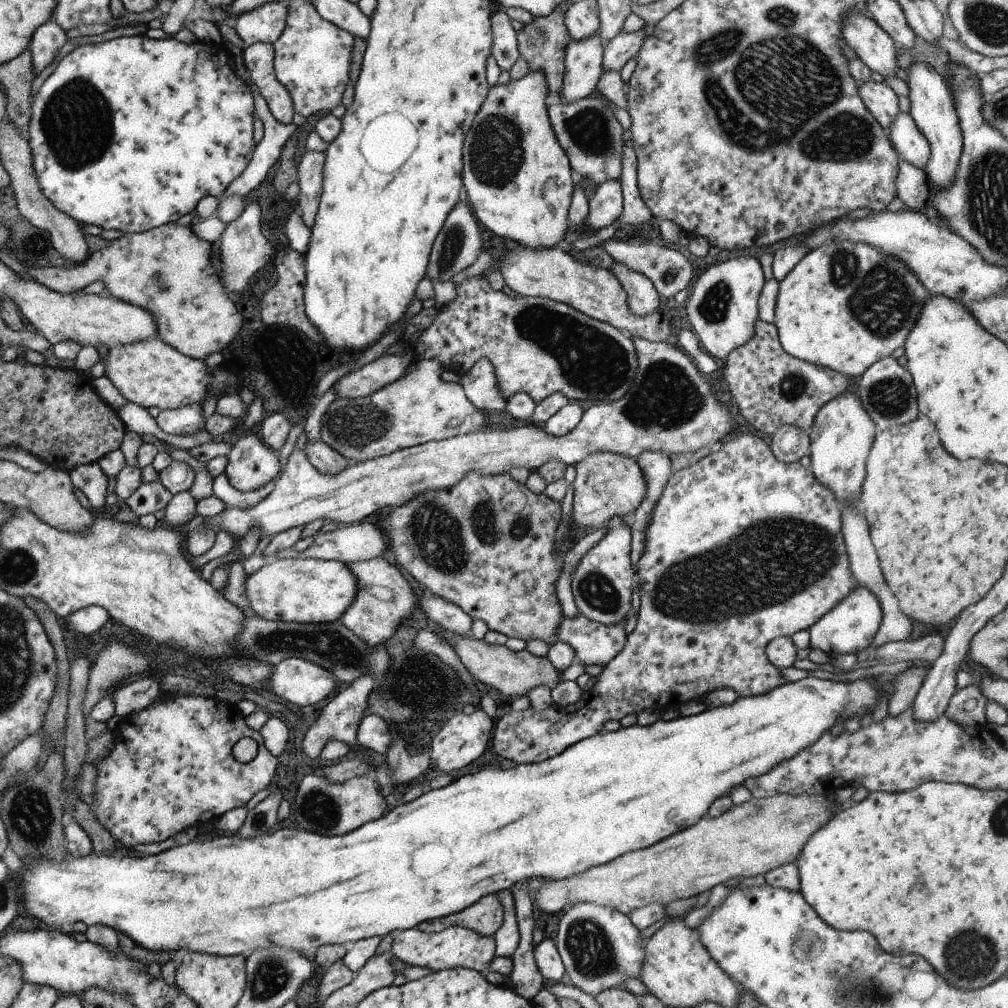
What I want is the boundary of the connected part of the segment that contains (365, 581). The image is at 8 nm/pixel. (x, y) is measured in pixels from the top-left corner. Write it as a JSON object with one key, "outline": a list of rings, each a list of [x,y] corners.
{"outline":[[[381,558],[370,560],[356,560],[356,562],[344,562],[346,568],[350,568],[357,577],[357,599],[352,607],[339,620],[346,628],[357,633],[366,644],[380,646],[390,640],[396,632],[396,628],[411,618],[410,614],[418,608],[418,596],[410,582],[402,576],[396,566],[389,564]]]}

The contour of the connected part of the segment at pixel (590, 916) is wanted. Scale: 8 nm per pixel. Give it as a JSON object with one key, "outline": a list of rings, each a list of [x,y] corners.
{"outline":[[[578,902],[562,912],[556,930],[556,948],[566,978],[589,996],[600,996],[610,988],[623,988],[630,977],[640,980],[642,964],[646,958],[646,941],[640,936],[642,930],[636,928],[629,918],[610,906]]]}

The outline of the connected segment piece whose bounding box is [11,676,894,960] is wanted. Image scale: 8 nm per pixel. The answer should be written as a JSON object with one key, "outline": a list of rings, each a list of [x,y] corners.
{"outline":[[[888,676],[887,679],[860,678],[845,682],[807,677],[795,682],[786,681],[774,690],[770,690],[768,696],[738,697],[736,702],[732,702],[730,706],[718,706],[718,708],[706,710],[696,716],[686,716],[686,718],[680,716],[680,718],[666,720],[666,722],[658,720],[650,726],[640,726],[639,722],[630,728],[618,728],[616,732],[604,730],[604,734],[590,736],[582,742],[570,746],[560,756],[554,756],[540,764],[514,766],[510,770],[482,770],[472,776],[462,776],[456,782],[452,782],[450,786],[432,790],[432,792],[420,796],[418,800],[414,800],[412,804],[398,806],[388,814],[384,814],[381,820],[371,821],[365,825],[366,828],[358,828],[358,832],[350,832],[346,835],[322,836],[316,832],[284,828],[274,834],[268,834],[268,836],[258,836],[260,840],[258,838],[238,840],[234,836],[218,836],[212,842],[196,840],[192,844],[172,848],[164,854],[148,856],[148,860],[146,858],[132,858],[132,860],[118,858],[116,860],[116,858],[106,858],[106,856],[102,856],[102,858],[86,856],[82,860],[70,860],[70,870],[68,870],[68,862],[60,862],[56,866],[52,866],[52,862],[42,862],[46,866],[38,866],[38,868],[34,866],[30,870],[21,866],[18,870],[11,870],[11,877],[17,880],[19,893],[24,896],[24,902],[21,904],[26,906],[26,910],[32,916],[44,920],[50,926],[64,926],[64,924],[72,924],[78,920],[82,920],[88,926],[108,924],[112,928],[122,930],[134,942],[154,952],[186,948],[186,950],[198,950],[198,952],[220,954],[220,956],[242,954],[242,956],[250,957],[254,948],[258,950],[258,948],[266,948],[270,944],[276,944],[276,946],[290,946],[290,950],[298,950],[302,956],[314,960],[316,951],[322,945],[352,945],[365,938],[374,936],[382,938],[402,929],[413,929],[417,925],[428,923],[435,918],[460,912],[460,910],[476,904],[478,900],[482,899],[482,896],[496,895],[496,892],[500,892],[500,890],[509,890],[522,880],[530,880],[530,878],[562,880],[562,878],[570,878],[574,874],[578,876],[594,866],[608,864],[610,860],[616,860],[618,856],[624,856],[628,852],[654,846],[656,842],[672,836],[674,832],[680,832],[682,828],[688,828],[690,824],[696,824],[708,812],[710,804],[722,796],[728,796],[732,792],[732,788],[742,786],[748,778],[762,776],[762,774],[770,772],[774,766],[782,764],[784,760],[794,758],[800,750],[814,744],[839,719],[840,722],[845,722],[848,718],[857,716],[861,720],[866,713],[873,712],[876,704],[882,700],[882,696],[889,701],[894,692],[893,677]]]}

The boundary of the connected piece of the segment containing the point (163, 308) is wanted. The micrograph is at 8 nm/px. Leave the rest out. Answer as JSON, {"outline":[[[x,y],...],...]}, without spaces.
{"outline":[[[170,223],[168,226],[156,228],[154,232],[124,234],[122,238],[112,241],[107,248],[96,251],[77,268],[68,269],[65,266],[30,267],[9,254],[6,254],[4,260],[6,265],[17,273],[39,281],[42,285],[62,294],[82,291],[92,282],[103,280],[106,292],[136,307],[146,309],[151,317],[155,318],[159,330],[159,336],[156,338],[165,340],[170,346],[186,356],[206,360],[213,353],[223,353],[242,326],[242,315],[228,296],[226,288],[219,280],[217,270],[214,269],[214,249],[214,244],[200,240],[192,232],[191,226],[183,227]]]}

